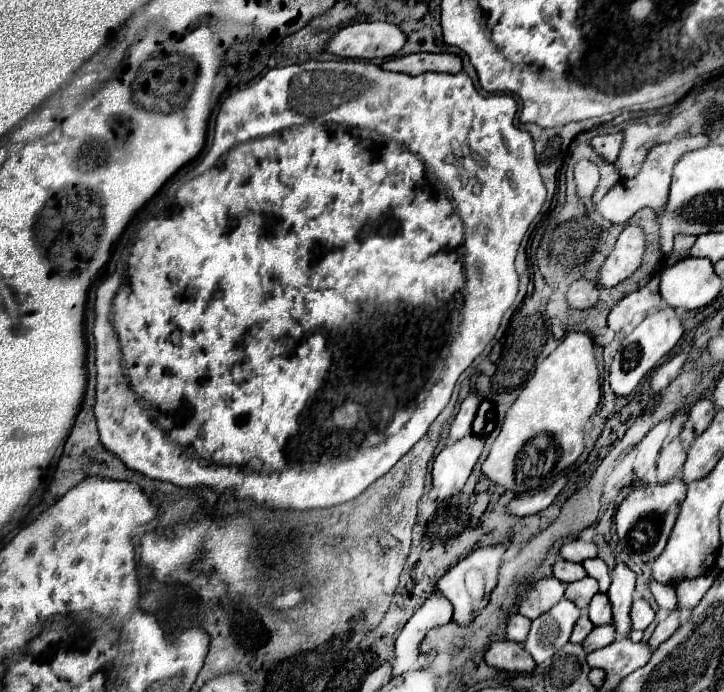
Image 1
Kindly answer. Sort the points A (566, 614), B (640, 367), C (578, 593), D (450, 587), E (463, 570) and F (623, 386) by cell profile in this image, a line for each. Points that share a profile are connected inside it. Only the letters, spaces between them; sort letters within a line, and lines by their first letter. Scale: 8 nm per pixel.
A
B F
C
D E

